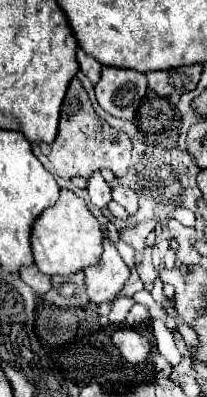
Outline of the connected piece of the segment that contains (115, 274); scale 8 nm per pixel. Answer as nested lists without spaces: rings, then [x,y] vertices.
[[[105,239],[103,247],[105,253],[99,259],[99,263],[83,271],[87,283],[87,295],[97,305],[105,301],[113,301],[123,289],[125,281],[129,279],[129,267],[123,263],[115,245],[111,245]]]

